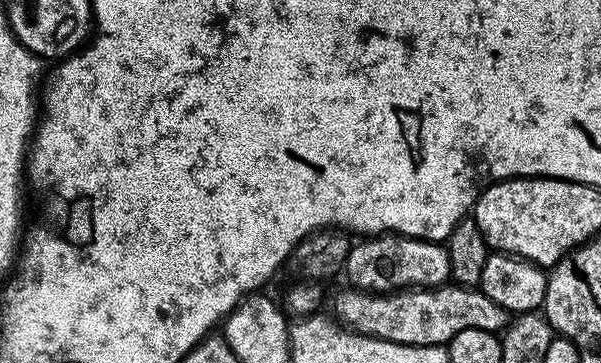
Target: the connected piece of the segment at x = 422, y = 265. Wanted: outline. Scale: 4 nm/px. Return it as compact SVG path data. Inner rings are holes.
M370 234L357 244L351 243L350 253L346 259L344 276L347 276L349 287L359 288L362 292L376 292L385 294L399 290L413 290L416 288L436 288L450 280L450 263L445 243L433 240L418 240L414 236L400 236L397 234Z

